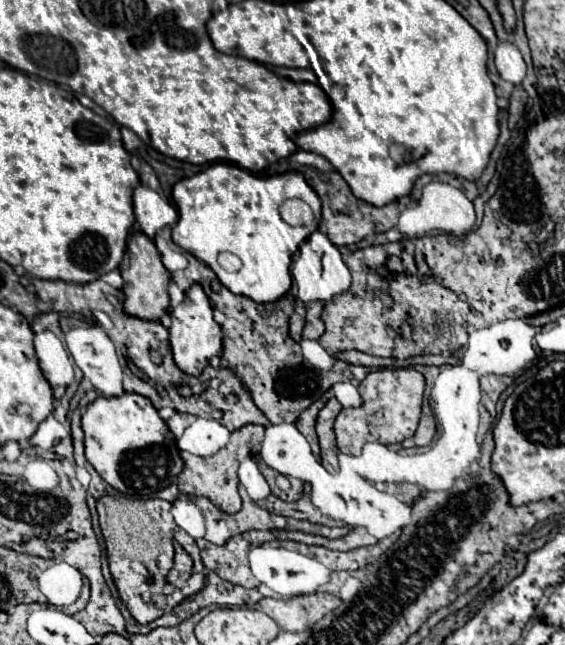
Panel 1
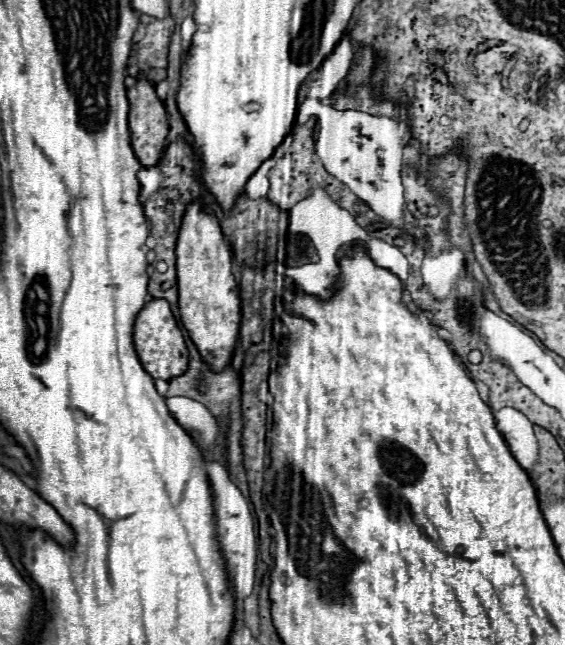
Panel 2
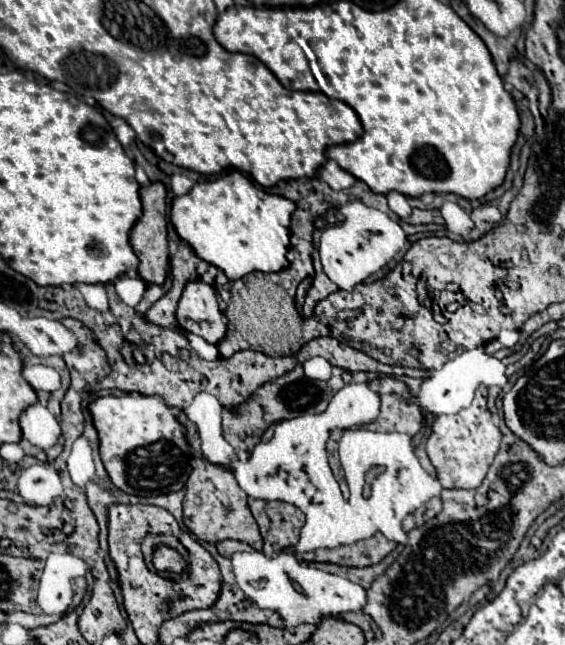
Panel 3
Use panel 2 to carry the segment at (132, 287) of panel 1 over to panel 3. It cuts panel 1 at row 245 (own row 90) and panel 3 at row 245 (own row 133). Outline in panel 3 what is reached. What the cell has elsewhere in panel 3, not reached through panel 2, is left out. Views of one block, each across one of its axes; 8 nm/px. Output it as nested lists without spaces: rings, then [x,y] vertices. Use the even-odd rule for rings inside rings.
[[[160,182],[150,184],[148,188],[140,188],[140,200],[144,214],[138,218],[130,232],[130,246],[134,248],[134,254],[138,256],[138,274],[146,284],[158,284],[162,286],[166,280],[166,270],[168,270],[168,240],[166,240],[166,188]]]

